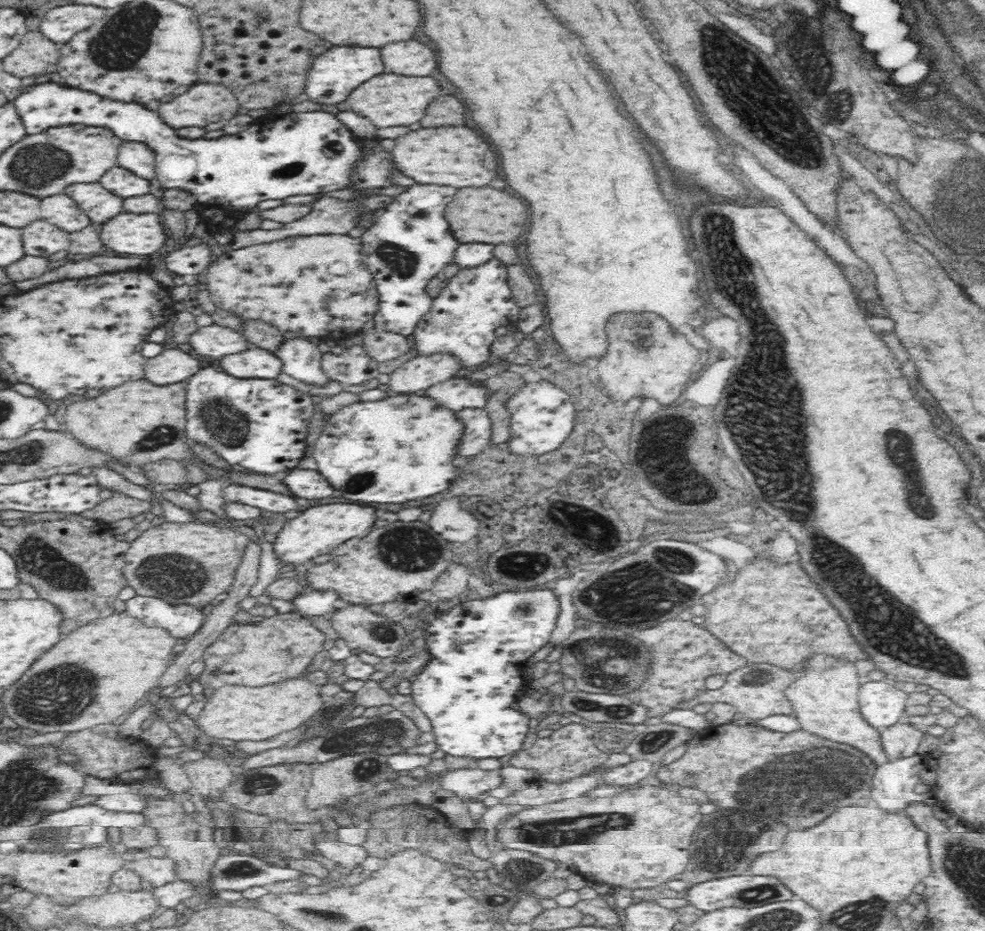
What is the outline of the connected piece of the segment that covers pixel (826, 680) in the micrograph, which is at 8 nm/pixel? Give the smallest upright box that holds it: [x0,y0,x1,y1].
[784,654,889,766]

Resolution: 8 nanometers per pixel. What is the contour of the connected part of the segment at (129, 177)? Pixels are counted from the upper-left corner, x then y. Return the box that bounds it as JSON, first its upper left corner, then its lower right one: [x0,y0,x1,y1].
[99,168,151,199]

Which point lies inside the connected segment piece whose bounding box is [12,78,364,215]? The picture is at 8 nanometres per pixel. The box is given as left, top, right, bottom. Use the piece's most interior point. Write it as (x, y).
(285, 155)

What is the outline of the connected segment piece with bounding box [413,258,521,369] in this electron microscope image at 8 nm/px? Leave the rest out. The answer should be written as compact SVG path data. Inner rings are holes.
M492 258L486 264L480 264L476 268L464 268L458 274L450 277L448 286L432 299L430 310L418 321L413 336L415 337L414 347L418 354L434 354L434 352L450 352L461 360L464 369L478 367L487 362L490 358L490 346L496 340L496 328L507 326L514 328L519 319L519 310L516 305L510 286L508 285L508 272L506 264Z

